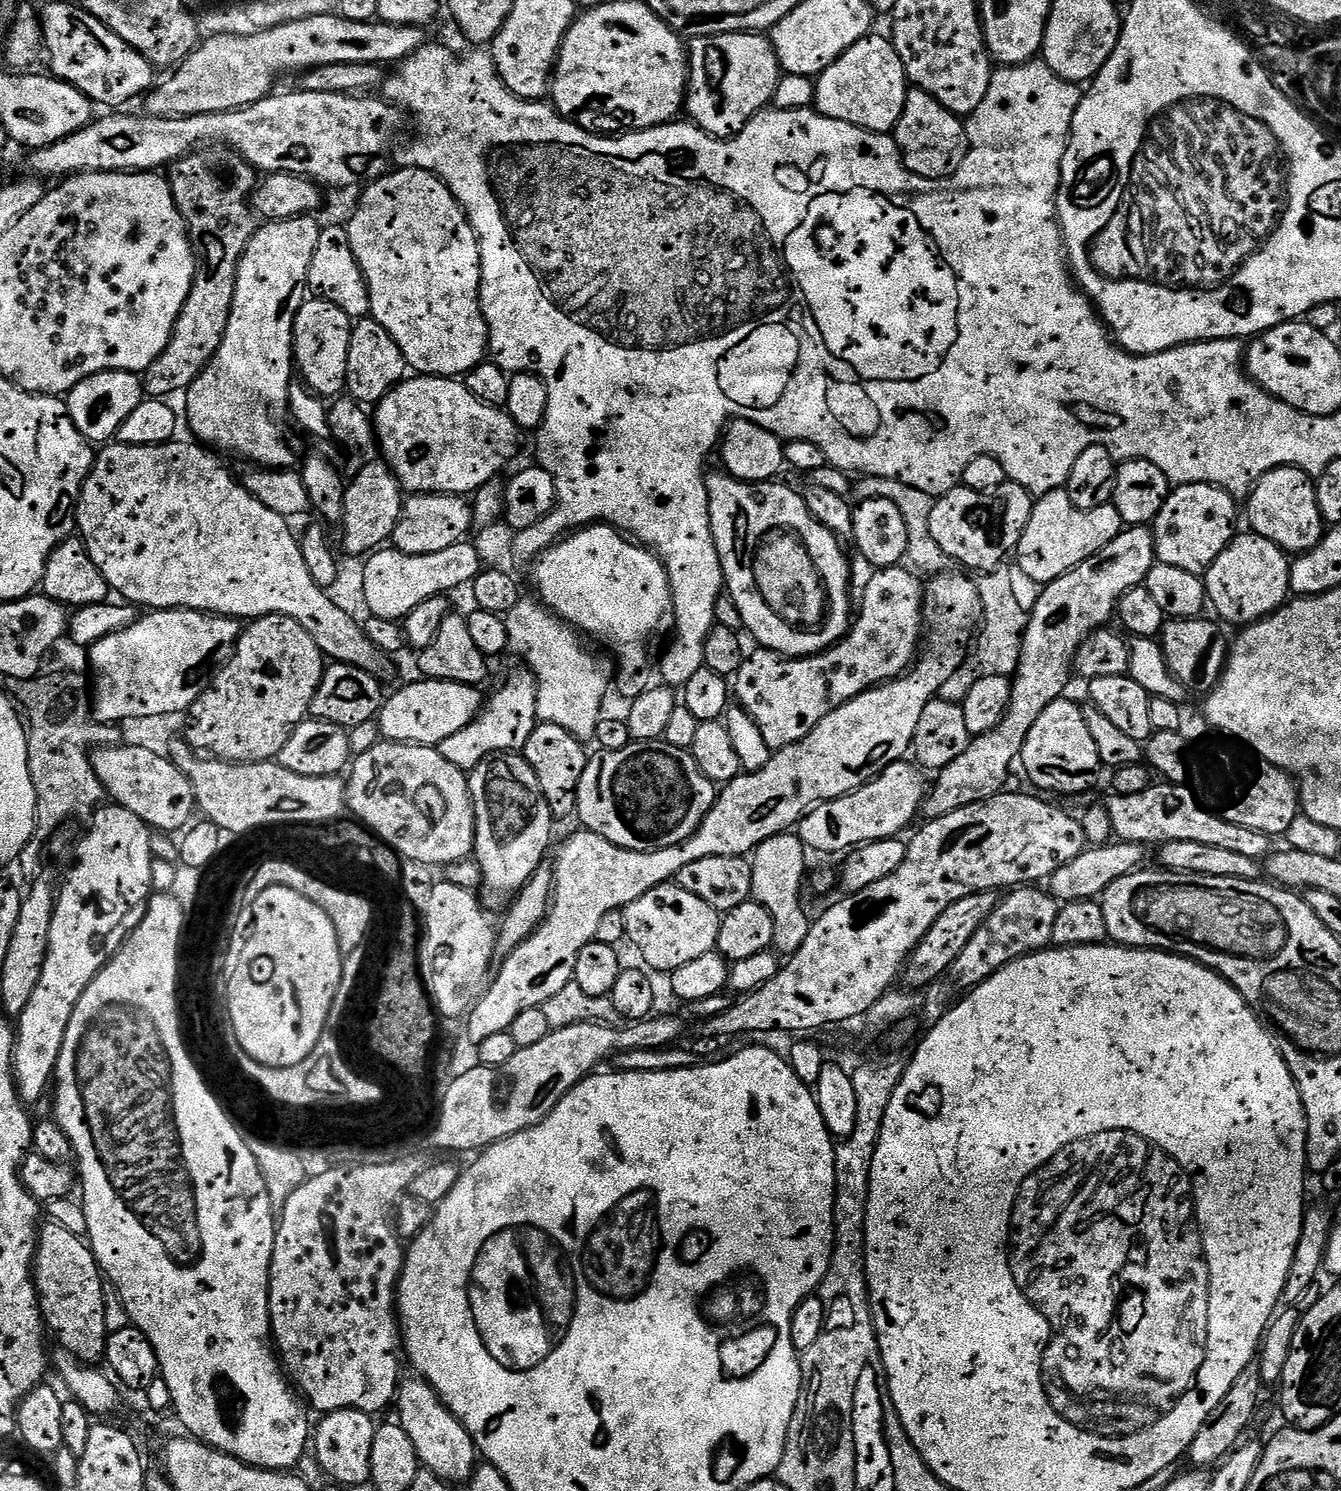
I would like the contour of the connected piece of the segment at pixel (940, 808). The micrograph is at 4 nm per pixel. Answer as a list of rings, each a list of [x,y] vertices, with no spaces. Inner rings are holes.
[[[1128,526],[1114,538],[1114,542],[1106,542],[1098,554],[1086,558],[1074,570],[1062,574],[1058,579],[1043,585],[1036,605],[1031,605],[1028,625],[1024,631],[1024,641],[1020,651],[1020,665],[1016,667],[1015,676],[1011,677],[1012,697],[1008,713],[994,730],[972,738],[966,750],[954,761],[935,773],[936,782],[927,789],[924,801],[920,804],[920,816],[925,821],[946,818],[946,814],[954,814],[954,810],[962,810],[971,804],[982,802],[986,798],[996,796],[1005,791],[1008,771],[1020,759],[1020,751],[1026,742],[1026,734],[1030,734],[1030,726],[1038,722],[1038,714],[1050,706],[1050,702],[1061,699],[1065,695],[1064,687],[1068,684],[1068,675],[1074,672],[1074,661],[1080,643],[1096,629],[1105,627],[1108,619],[1117,615],[1120,600],[1130,590],[1141,587],[1147,581],[1150,570],[1156,565],[1156,539],[1148,526]]]

